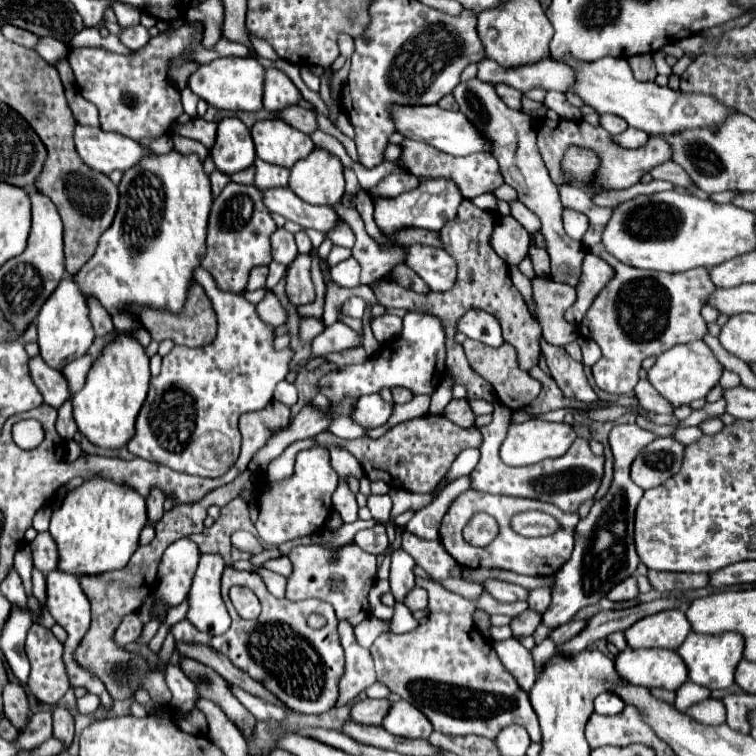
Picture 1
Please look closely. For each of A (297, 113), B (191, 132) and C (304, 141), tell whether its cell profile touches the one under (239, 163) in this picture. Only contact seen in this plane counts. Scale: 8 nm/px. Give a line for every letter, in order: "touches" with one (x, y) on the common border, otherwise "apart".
A: apart
B: touches (215, 137)
C: touches (253, 143)

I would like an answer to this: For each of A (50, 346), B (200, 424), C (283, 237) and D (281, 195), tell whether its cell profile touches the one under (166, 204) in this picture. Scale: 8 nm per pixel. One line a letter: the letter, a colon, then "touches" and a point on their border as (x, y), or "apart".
A: touches (77, 286)
B: touches (193, 273)
C: apart
D: apart

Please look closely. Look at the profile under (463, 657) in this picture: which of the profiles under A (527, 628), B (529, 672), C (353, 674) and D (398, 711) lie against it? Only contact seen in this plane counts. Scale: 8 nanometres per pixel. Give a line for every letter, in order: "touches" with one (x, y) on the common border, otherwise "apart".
A: touches (520, 612)
B: touches (507, 670)
C: touches (373, 662)
D: touches (421, 712)

